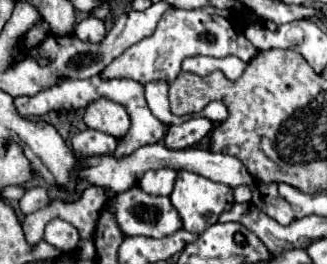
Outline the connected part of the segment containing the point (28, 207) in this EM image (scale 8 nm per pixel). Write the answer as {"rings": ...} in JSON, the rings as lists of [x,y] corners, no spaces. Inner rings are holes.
{"rings":[[[33,187],[33,189],[27,189],[27,191],[25,191],[25,195],[23,195],[21,201],[19,201],[19,207],[21,207],[21,211],[27,215],[27,213],[33,213],[33,211],[45,207],[47,203],[49,203],[47,191],[45,191],[43,187]]]}

